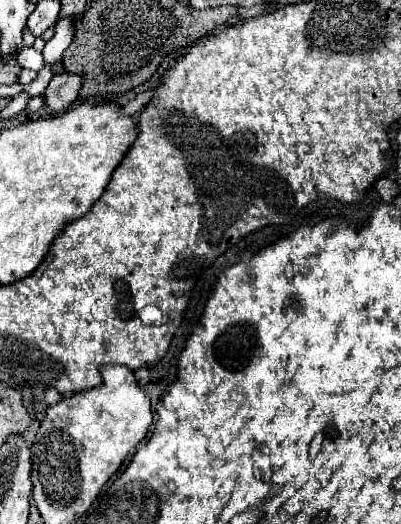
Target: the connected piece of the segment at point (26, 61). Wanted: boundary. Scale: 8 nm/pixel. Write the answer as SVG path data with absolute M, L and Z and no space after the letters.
M23 48L17 56L17 62L21 68L31 68L35 72L39 72L43 66L45 66L45 60L43 60L43 54L37 52L35 48Z

